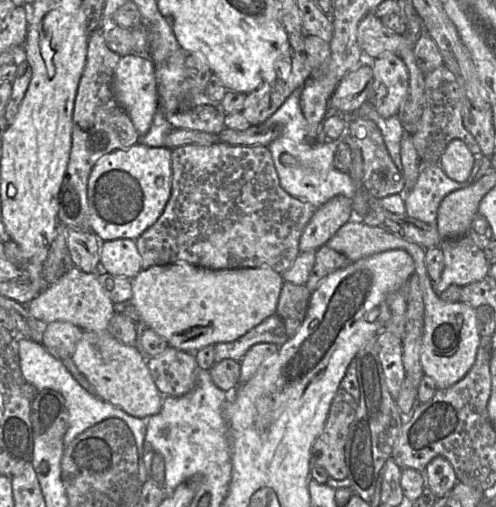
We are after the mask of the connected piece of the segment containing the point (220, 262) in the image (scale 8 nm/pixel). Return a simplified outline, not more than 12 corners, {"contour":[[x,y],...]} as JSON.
{"contour":[[267,146],[171,150],[142,269],[283,273],[317,208]]}

